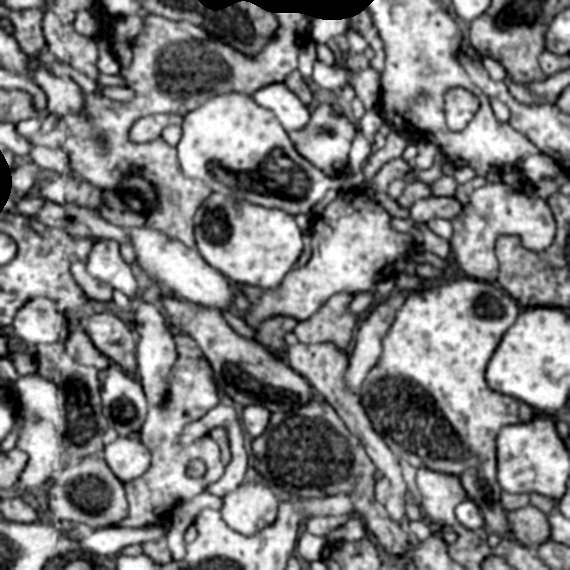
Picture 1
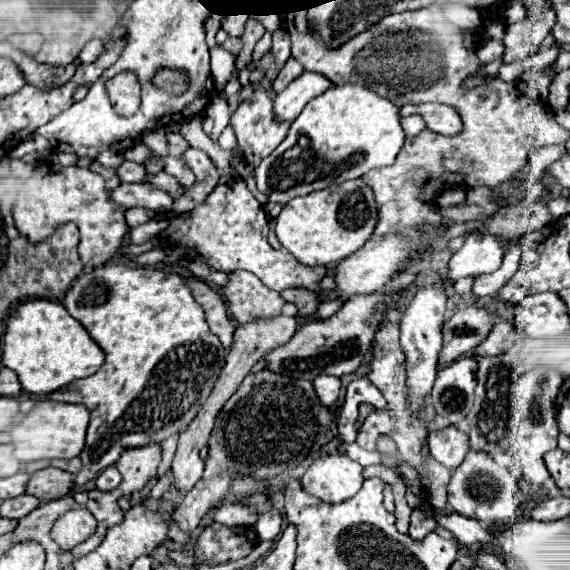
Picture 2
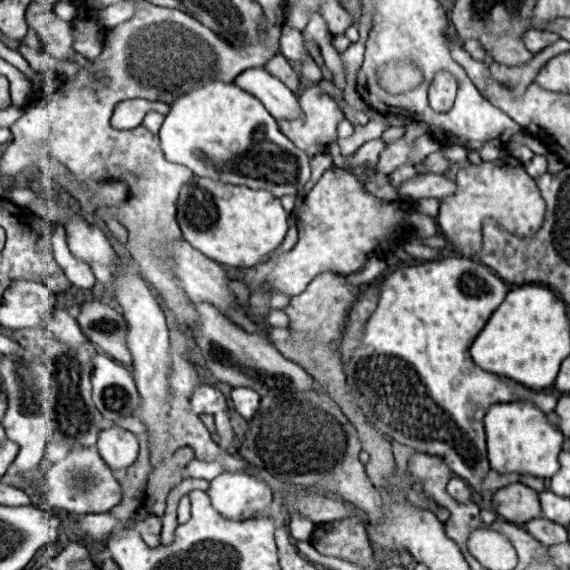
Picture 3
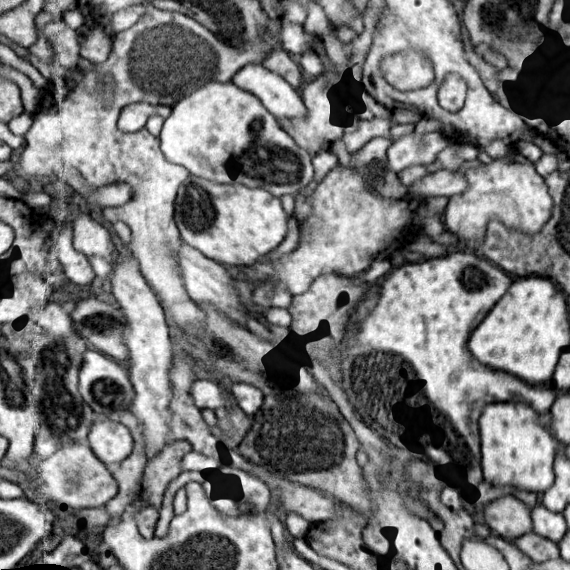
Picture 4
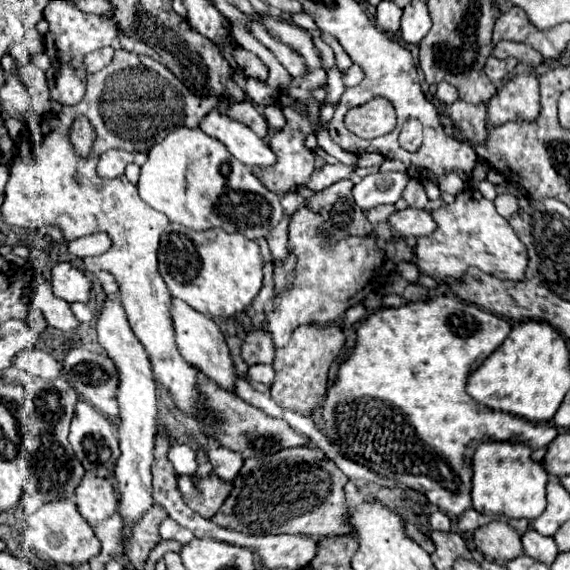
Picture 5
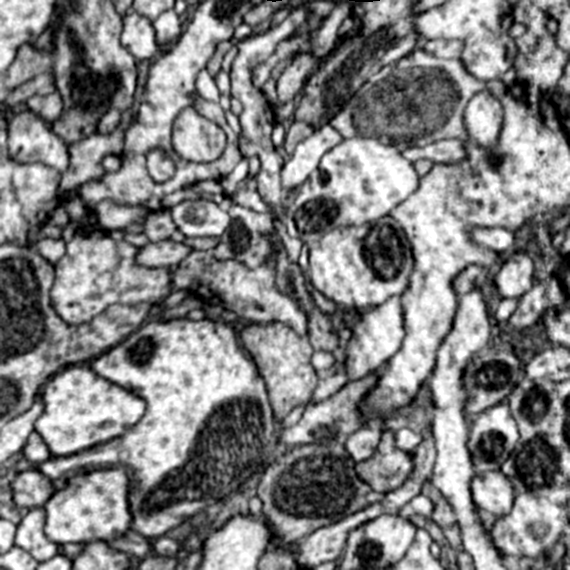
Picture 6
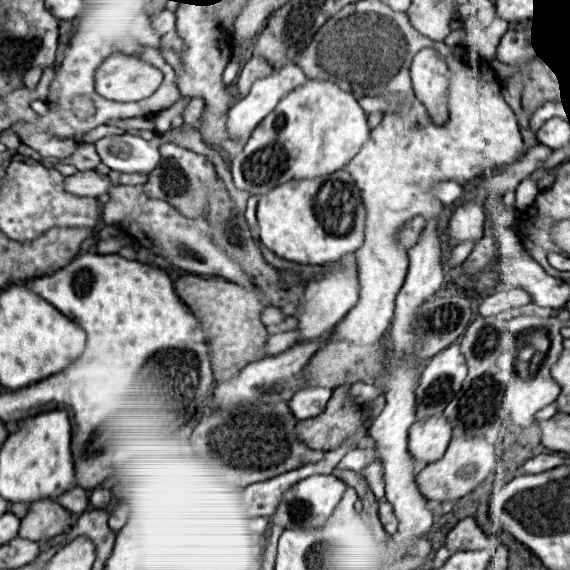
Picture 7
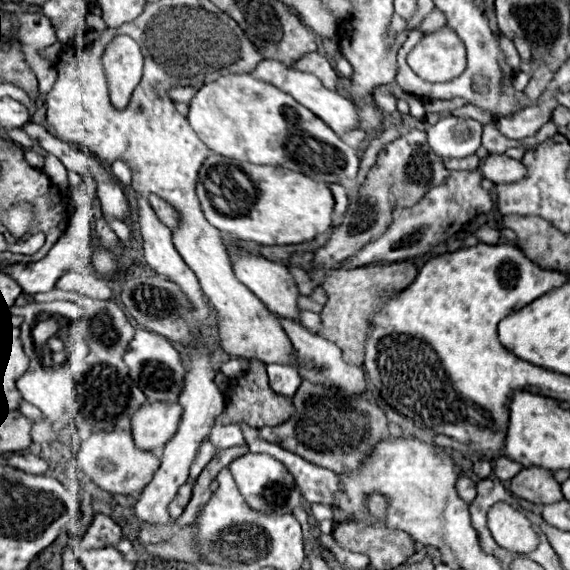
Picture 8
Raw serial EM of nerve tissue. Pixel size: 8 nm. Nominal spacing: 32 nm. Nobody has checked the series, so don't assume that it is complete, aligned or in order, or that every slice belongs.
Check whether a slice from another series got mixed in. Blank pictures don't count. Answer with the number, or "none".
none

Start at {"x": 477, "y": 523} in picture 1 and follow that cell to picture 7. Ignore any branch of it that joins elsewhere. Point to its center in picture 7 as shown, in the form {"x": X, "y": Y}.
{"x": 99, "y": 498}

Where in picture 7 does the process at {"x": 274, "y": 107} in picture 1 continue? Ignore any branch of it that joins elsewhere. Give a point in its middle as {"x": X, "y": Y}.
{"x": 246, "y": 115}

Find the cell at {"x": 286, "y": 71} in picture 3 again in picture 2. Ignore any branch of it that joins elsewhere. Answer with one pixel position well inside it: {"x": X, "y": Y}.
{"x": 291, "y": 69}

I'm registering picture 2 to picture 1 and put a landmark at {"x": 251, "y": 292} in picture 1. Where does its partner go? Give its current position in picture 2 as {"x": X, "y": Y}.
{"x": 322, "y": 272}

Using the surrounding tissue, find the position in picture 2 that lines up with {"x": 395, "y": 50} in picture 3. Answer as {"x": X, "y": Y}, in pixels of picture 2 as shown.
{"x": 176, "y": 52}

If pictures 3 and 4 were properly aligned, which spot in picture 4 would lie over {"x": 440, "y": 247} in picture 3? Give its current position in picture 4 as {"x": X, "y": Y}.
{"x": 445, "y": 244}

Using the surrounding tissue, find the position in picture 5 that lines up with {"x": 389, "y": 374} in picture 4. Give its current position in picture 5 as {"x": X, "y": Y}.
{"x": 376, "y": 417}

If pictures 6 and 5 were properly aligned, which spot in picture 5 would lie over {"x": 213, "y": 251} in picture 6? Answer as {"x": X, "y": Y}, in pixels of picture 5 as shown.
{"x": 371, "y": 224}

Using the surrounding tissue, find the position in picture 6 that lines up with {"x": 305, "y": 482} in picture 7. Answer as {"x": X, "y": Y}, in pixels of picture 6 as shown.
{"x": 374, "y": 523}

